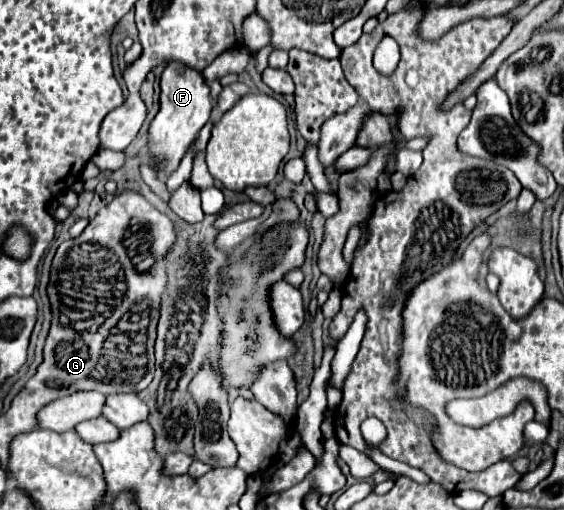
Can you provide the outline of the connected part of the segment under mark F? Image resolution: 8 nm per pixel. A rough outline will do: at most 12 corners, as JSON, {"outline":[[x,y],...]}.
{"outline":[[168,63],[148,129],[166,181],[212,113],[202,75]]}

